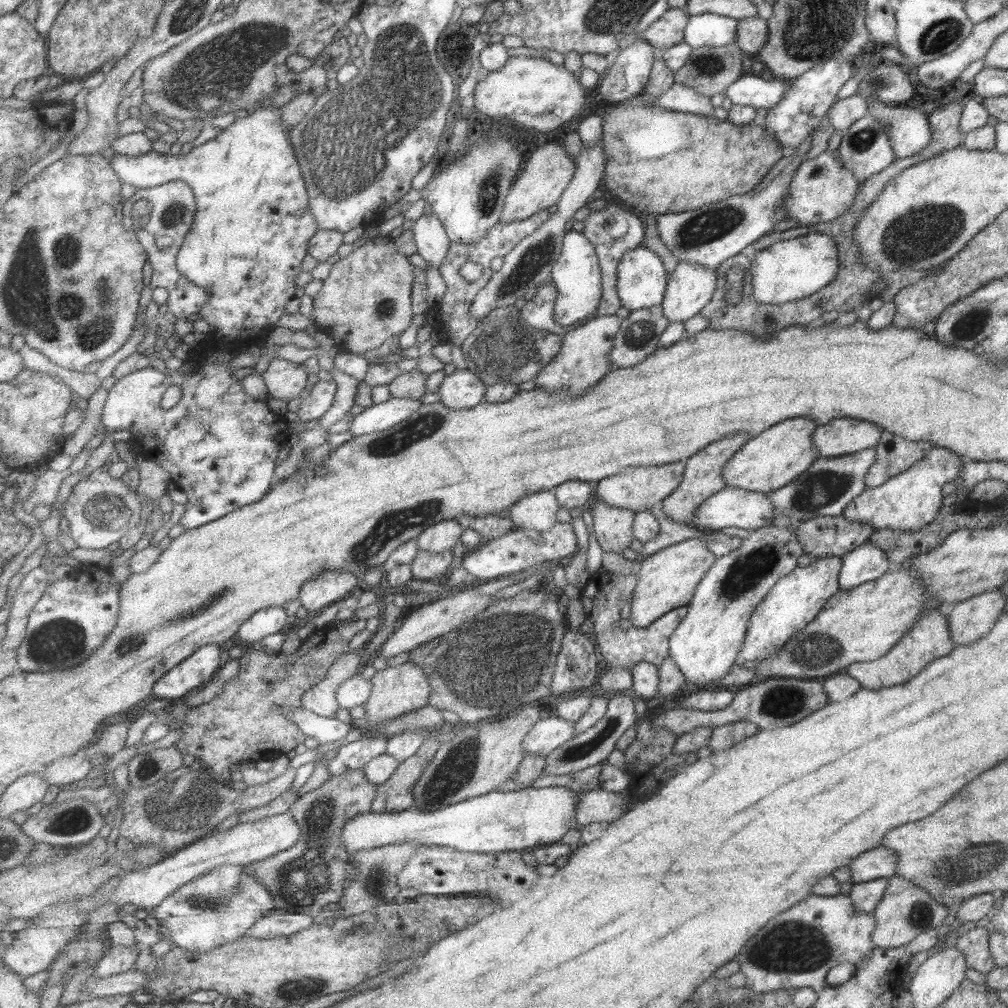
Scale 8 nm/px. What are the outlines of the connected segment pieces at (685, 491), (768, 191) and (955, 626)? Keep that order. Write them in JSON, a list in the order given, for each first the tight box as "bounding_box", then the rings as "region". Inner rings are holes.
[{"bounding_box":[661,432,750,525],"region":[[[736,432],[734,435],[731,434],[722,439],[714,440],[711,444],[707,444],[707,446],[697,451],[695,455],[684,459],[684,471],[680,486],[673,489],[673,492],[661,502],[661,509],[665,516],[668,516],[675,523],[691,525],[693,512],[699,508],[699,504],[702,504],[703,500],[706,500],[711,494],[719,492],[725,487],[724,478],[722,477],[723,465],[749,438],[750,434],[748,432]]]},{"bounding_box":[655,133,811,269],"region":[[[811,133],[805,141],[792,152],[795,157],[776,177],[759,192],[747,195],[733,195],[715,204],[705,204],[699,208],[678,213],[663,213],[655,217],[658,237],[672,256],[680,262],[696,264],[701,268],[716,269],[726,258],[739,254],[749,243],[755,242],[765,232],[786,218],[785,200],[789,196],[788,182],[796,166],[807,159],[811,144]]]},{"bounding_box":[945,588,1005,646],"region":[[[998,588],[953,603],[945,616],[950,639],[956,646],[965,646],[985,636],[1005,606],[1005,597]]]}]

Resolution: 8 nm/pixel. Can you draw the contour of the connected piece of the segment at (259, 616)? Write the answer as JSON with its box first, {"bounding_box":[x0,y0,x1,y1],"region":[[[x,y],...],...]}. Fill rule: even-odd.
{"bounding_box":[239,606,287,647],"region":[[[271,606],[255,613],[239,630],[239,646],[248,647],[260,643],[263,638],[277,633],[285,633],[287,625],[285,606]]]}

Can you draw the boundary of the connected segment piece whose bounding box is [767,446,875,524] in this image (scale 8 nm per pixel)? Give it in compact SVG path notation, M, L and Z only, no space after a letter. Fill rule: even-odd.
M874 447L864 448L857 453L848 455L834 456L834 457L817 457L813 464L809 465L807 470L804 470L796 476L789 484L785 484L782 488L774 490L774 492L767 493L767 499L773 507L773 517L777 515L785 515L793 524L799 521L813 519L819 516L838 516L843 512L843 508L859 496L863 489L865 489L864 476L867 469L873 464L875 458Z

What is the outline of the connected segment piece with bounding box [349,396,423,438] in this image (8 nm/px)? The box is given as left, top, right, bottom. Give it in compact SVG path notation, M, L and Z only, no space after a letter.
M395 398L364 408L349 424L354 438L387 430L409 419L423 404L410 398Z

